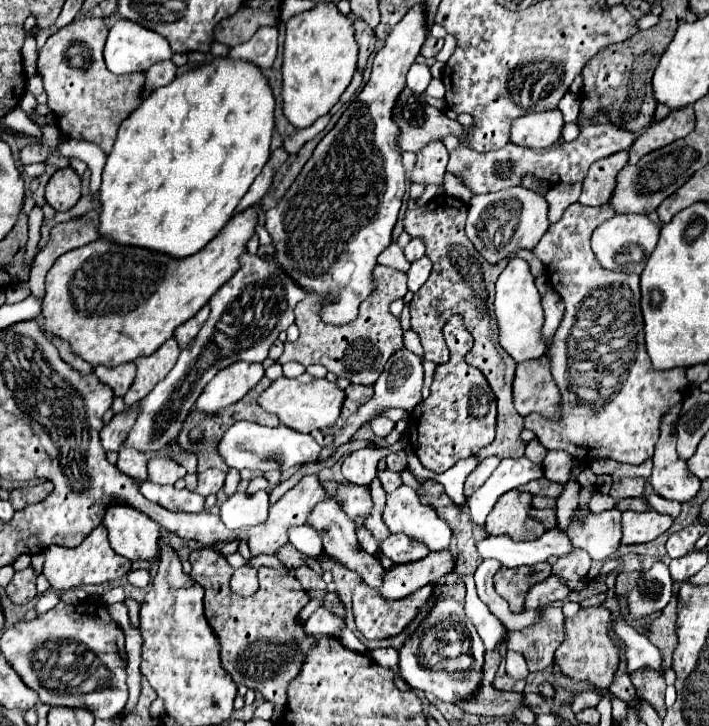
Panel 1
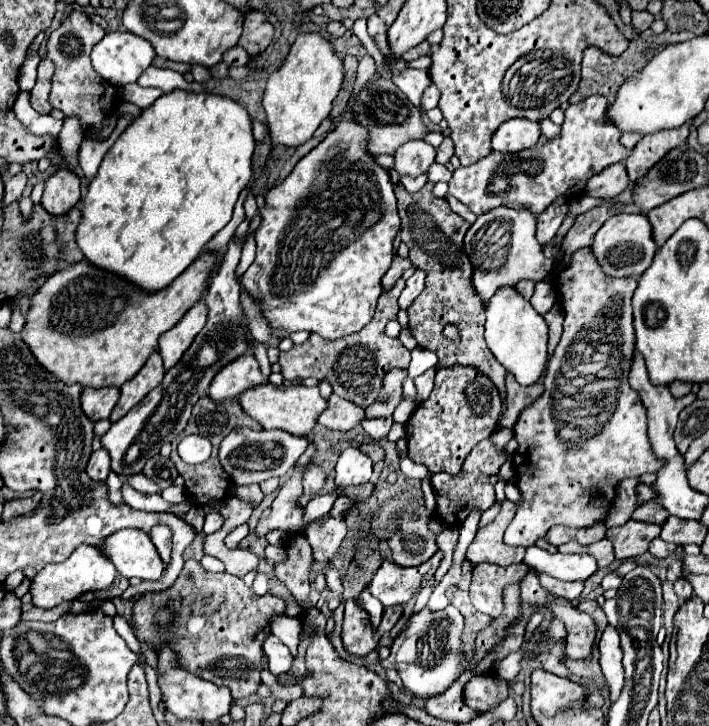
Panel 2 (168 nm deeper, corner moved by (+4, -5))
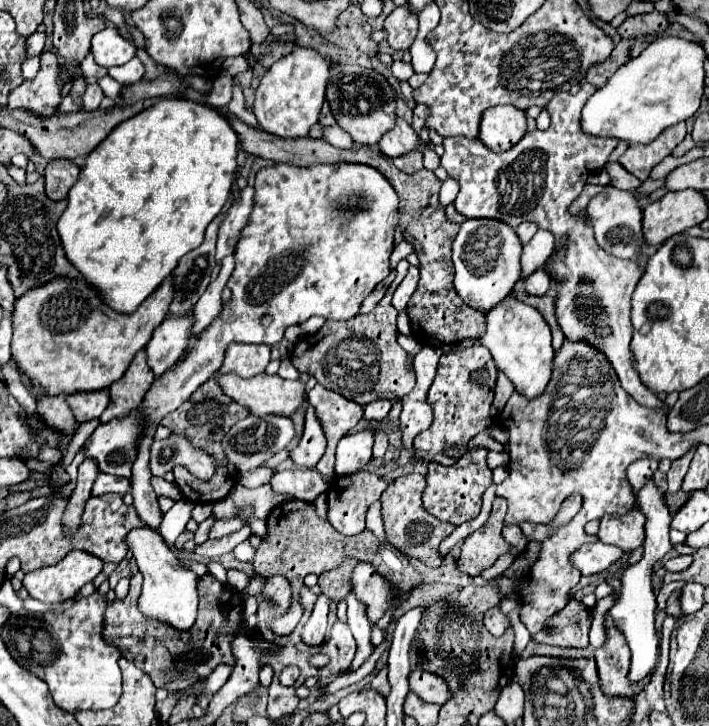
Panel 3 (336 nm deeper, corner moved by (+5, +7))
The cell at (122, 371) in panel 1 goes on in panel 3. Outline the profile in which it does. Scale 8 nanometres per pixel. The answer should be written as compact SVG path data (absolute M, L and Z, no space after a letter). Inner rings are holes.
M98 390L98 392L70 394L66 402L70 404L70 410L74 412L74 420L78 420L78 424L82 424L92 418L100 418L100 414L106 410L110 398L108 398L108 390Z

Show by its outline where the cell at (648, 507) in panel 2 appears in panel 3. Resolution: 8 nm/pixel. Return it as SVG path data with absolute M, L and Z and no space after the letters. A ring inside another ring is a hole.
M676 492L674 496L670 496L670 494L666 494L666 504L668 504L668 510L670 510L670 514L674 514L674 512L678 512L678 508L682 508L682 504L686 502L690 498L690 494L686 494L686 492Z

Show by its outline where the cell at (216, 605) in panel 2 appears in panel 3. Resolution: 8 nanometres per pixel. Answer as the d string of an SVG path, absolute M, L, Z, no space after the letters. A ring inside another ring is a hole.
M142 574L130 578L130 592L126 598L116 598L104 612L104 640L114 644L122 656L142 668L156 688L164 688L170 694L190 688L194 682L206 678L216 666L230 664L234 666L232 656L232 638L236 628L242 624L242 600L234 588L228 588L214 580L214 576L204 576L198 580L200 608L198 616L202 622L194 624L188 632L174 630L162 622L146 620L138 608L138 596L141 594Z

